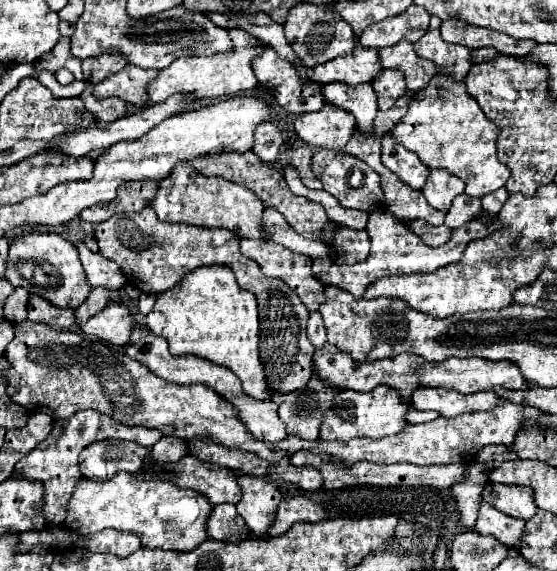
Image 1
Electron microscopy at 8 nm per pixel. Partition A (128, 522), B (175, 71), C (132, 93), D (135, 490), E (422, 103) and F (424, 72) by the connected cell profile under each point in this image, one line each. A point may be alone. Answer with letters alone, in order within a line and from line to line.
A D
B
C
E
F

